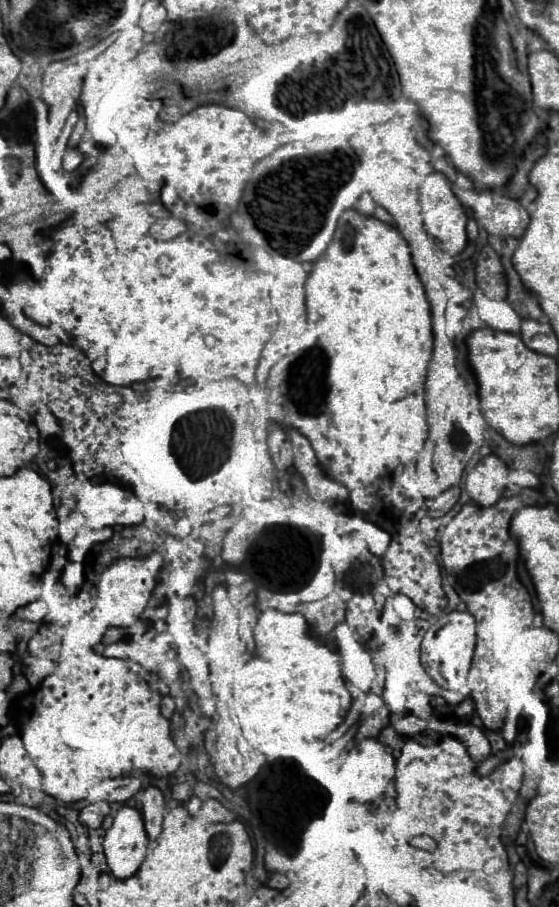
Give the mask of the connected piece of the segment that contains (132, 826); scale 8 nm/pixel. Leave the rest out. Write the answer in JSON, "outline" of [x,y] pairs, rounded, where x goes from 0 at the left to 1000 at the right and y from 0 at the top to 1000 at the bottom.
{"outline":[[[216,891],[199,913],[188,917],[184,935],[199,966],[227,970],[242,966],[267,939],[267,926],[256,915],[252,897],[242,891]]]}

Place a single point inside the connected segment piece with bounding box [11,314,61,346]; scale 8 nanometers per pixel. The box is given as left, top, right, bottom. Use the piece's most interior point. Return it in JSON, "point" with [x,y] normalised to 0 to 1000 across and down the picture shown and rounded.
{"point":[84,370]}

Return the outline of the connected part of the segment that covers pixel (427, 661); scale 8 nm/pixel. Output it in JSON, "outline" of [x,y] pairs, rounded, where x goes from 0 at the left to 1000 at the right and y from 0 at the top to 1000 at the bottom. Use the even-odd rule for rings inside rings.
{"outline":[[[792,675],[782,681],[767,684],[767,692],[760,697],[757,710],[753,710],[753,728],[760,732],[760,739],[767,741],[767,745],[792,759],[800,759],[800,750],[796,750],[796,739],[803,736],[839,736],[839,730],[846,725],[850,712],[853,712],[853,684],[846,677],[839,675]]]}

